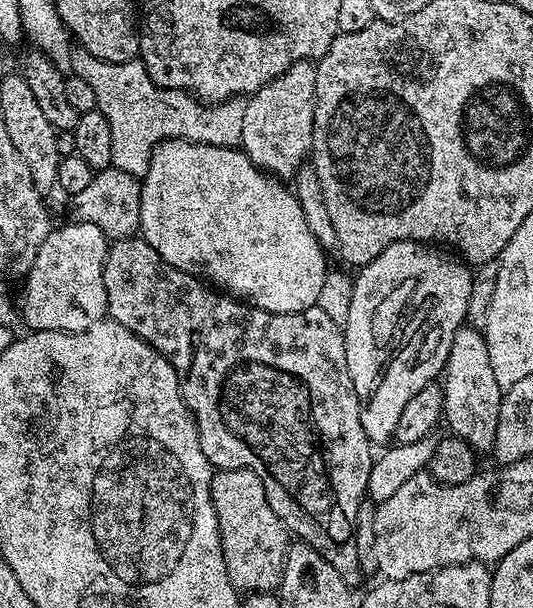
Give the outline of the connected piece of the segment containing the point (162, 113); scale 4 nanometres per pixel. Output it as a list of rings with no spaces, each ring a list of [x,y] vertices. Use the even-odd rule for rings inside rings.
[[[81,49],[70,52],[70,71],[84,77],[92,85],[98,102],[97,110],[108,117],[112,129],[112,165],[135,177],[146,174],[154,148],[170,139],[188,139],[192,143],[207,143],[217,147],[238,147],[241,126],[214,127],[210,115],[189,91],[173,91],[157,87],[141,61],[105,63]]]

